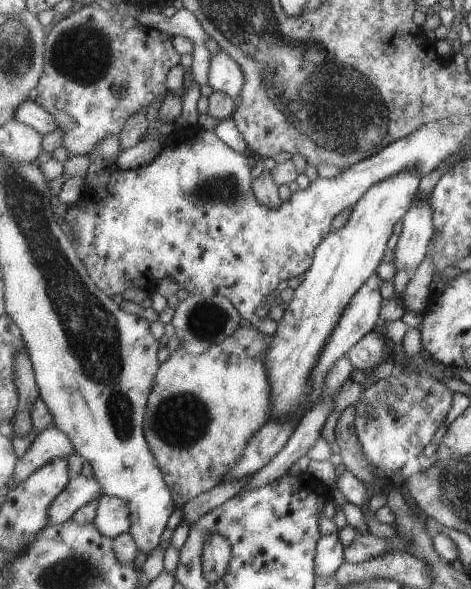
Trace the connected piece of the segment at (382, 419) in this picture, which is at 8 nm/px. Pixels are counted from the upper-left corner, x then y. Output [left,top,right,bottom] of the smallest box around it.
[355,370,455,477]

